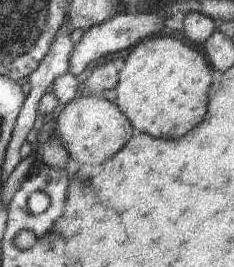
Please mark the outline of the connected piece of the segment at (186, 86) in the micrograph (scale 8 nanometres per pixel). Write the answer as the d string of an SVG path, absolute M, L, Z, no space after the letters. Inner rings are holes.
M152 36L132 49L126 59L126 65L119 71L119 83L115 88L116 100L114 103L124 113L137 133L161 139L180 139L202 123L207 113L214 73L214 71L210 71L210 65L202 54L172 36Z

